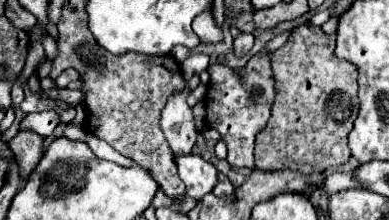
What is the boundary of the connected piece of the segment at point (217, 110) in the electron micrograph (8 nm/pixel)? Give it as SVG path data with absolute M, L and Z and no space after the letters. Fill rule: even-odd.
M257 53L245 67L245 77L239 79L231 67L221 63L211 63L207 73L211 75L207 97L205 97L205 123L207 127L219 131L227 145L227 163L231 167L249 167L255 169L253 163L253 143L257 133L265 127L271 115L271 101L275 97L273 73L271 73L271 53Z

